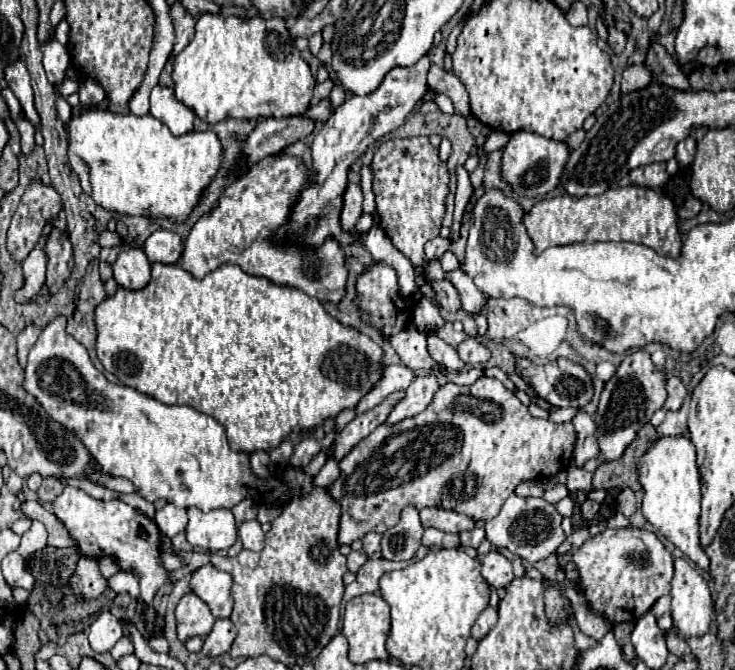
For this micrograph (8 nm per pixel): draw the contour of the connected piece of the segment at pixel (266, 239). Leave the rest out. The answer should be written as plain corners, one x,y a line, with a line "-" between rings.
278,153
256,163
248,173
232,181
216,207
204,213
192,227
182,253
182,263
196,279
206,277
226,263
238,265
248,275
260,275
284,287
296,287
322,303
338,305
346,297
348,267
344,251
334,237
320,247
300,247
288,241
274,241
274,231
286,225
292,207
298,203
302,189
310,185
310,173
300,157

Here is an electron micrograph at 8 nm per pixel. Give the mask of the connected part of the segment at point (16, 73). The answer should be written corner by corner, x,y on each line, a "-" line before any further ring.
18,59
18,61
10,63
10,65
4,69
4,75
6,75
8,87
16,93
16,97
18,97
18,101
20,101
20,105
22,105
26,117
28,117
28,121
38,127
40,117
38,117
38,113
36,113
36,109
34,109
32,87
30,87
30,73
28,73
28,69
26,69
24,59

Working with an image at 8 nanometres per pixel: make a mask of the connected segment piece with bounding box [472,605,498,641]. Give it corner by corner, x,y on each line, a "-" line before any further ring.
488,605
488,607
478,615
478,619
476,619
474,627
472,627
472,637
480,641
480,639
482,639
482,637
496,625
496,619
498,619
496,609

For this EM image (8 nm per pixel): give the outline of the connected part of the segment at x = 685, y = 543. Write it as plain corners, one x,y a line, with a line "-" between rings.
684,435
660,437
638,461
640,485
644,489
642,515
660,531
670,543
674,543
684,555
688,555
700,569
710,569
710,559
700,547
698,517
700,517
700,475
696,467
696,449

